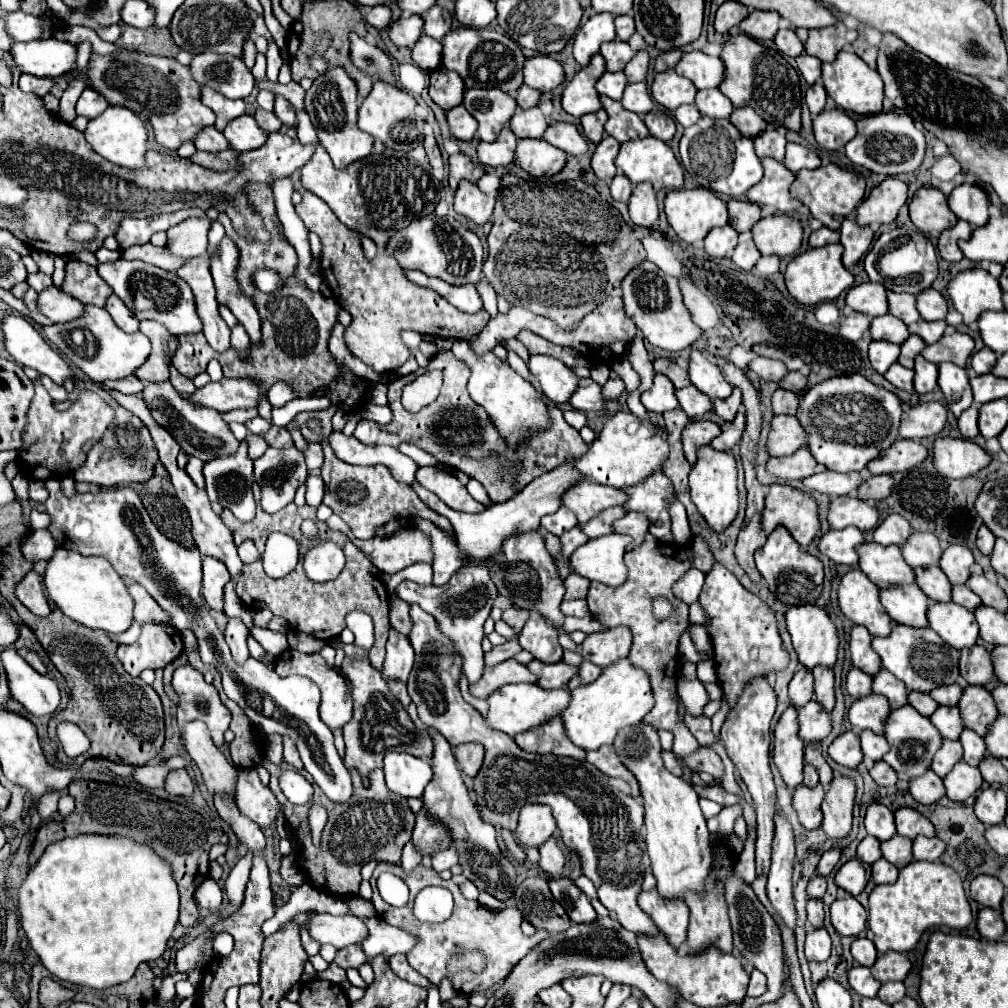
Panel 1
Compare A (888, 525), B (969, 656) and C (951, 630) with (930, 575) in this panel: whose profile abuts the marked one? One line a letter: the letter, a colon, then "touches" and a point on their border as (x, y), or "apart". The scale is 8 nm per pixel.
A: apart
B: apart
C: touches (941, 602)

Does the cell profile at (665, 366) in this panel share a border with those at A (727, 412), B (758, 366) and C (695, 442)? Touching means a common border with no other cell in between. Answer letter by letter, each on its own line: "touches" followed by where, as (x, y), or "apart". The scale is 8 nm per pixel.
A: apart
B: apart
C: apart

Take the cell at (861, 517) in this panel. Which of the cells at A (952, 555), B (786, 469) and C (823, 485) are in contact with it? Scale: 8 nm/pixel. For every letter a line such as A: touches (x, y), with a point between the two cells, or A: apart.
A: apart
B: apart
C: touches (843, 495)

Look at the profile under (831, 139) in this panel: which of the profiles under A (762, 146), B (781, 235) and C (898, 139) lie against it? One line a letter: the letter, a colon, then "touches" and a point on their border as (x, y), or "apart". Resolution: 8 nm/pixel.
A: apart
B: apart
C: touches (855, 134)

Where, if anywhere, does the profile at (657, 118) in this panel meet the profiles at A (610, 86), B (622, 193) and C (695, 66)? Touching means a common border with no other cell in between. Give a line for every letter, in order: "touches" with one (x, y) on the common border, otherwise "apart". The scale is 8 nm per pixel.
A: apart
B: apart
C: apart

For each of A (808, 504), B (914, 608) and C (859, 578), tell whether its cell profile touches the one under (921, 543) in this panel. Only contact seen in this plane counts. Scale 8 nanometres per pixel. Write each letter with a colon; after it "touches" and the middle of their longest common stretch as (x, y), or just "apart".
A: apart
B: apart
C: apart

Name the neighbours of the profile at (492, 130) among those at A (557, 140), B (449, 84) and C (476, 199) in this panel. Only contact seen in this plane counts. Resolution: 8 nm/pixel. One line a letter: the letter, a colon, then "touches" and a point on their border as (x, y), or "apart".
A: apart
B: touches (463, 96)
C: apart

